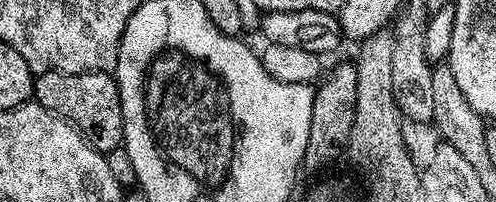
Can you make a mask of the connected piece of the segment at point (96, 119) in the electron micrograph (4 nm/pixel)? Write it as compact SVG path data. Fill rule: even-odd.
M39 73L34 79L33 100L49 113L69 121L103 155L123 144L118 82L110 73Z

